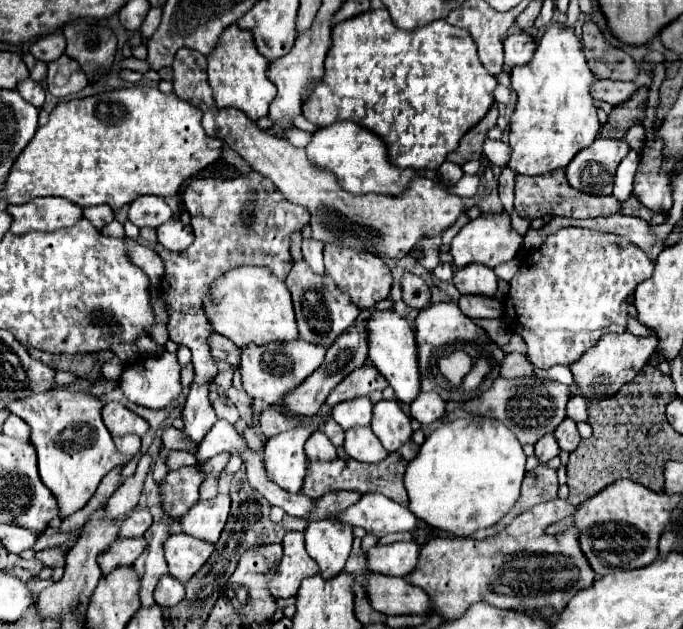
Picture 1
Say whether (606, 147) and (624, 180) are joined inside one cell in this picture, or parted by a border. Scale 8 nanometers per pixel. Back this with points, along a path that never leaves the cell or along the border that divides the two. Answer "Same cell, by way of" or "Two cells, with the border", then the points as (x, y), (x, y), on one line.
Two cells, with the border (613, 195), (613, 185), (618, 166), (620, 165), (620, 162), (622, 162), (622, 160), (628, 155), (628, 152), (630, 152), (631, 150)

